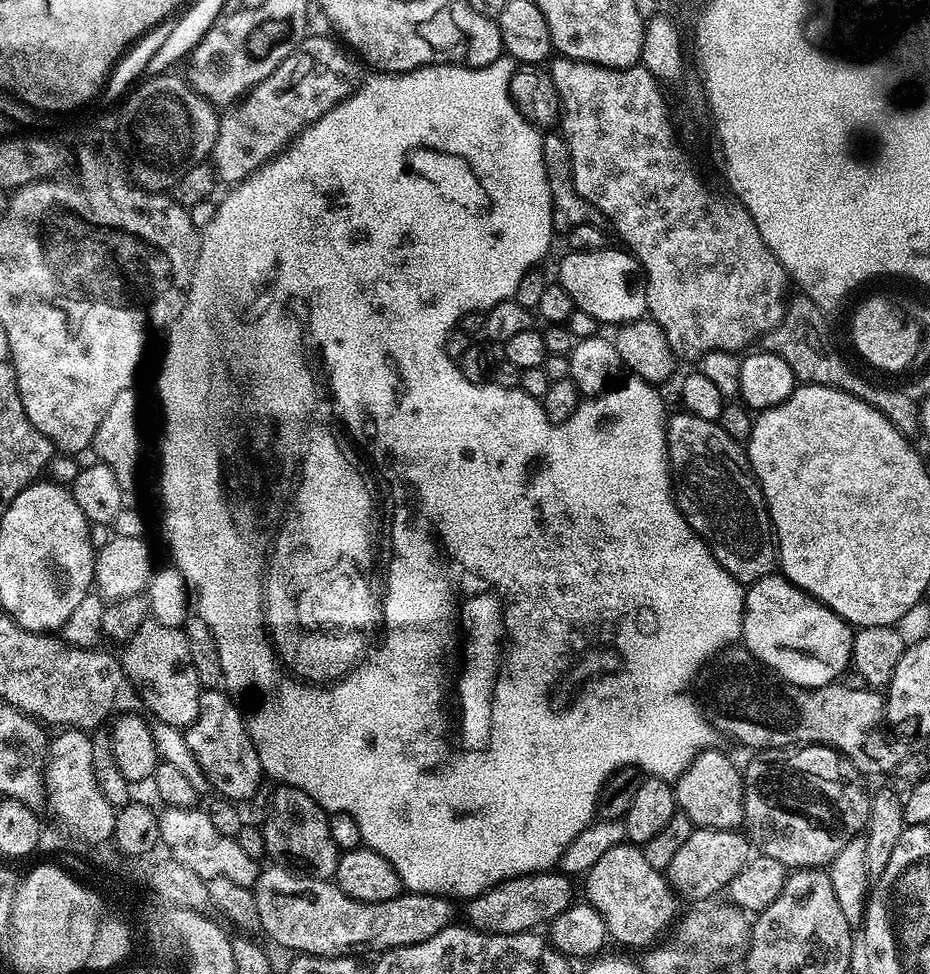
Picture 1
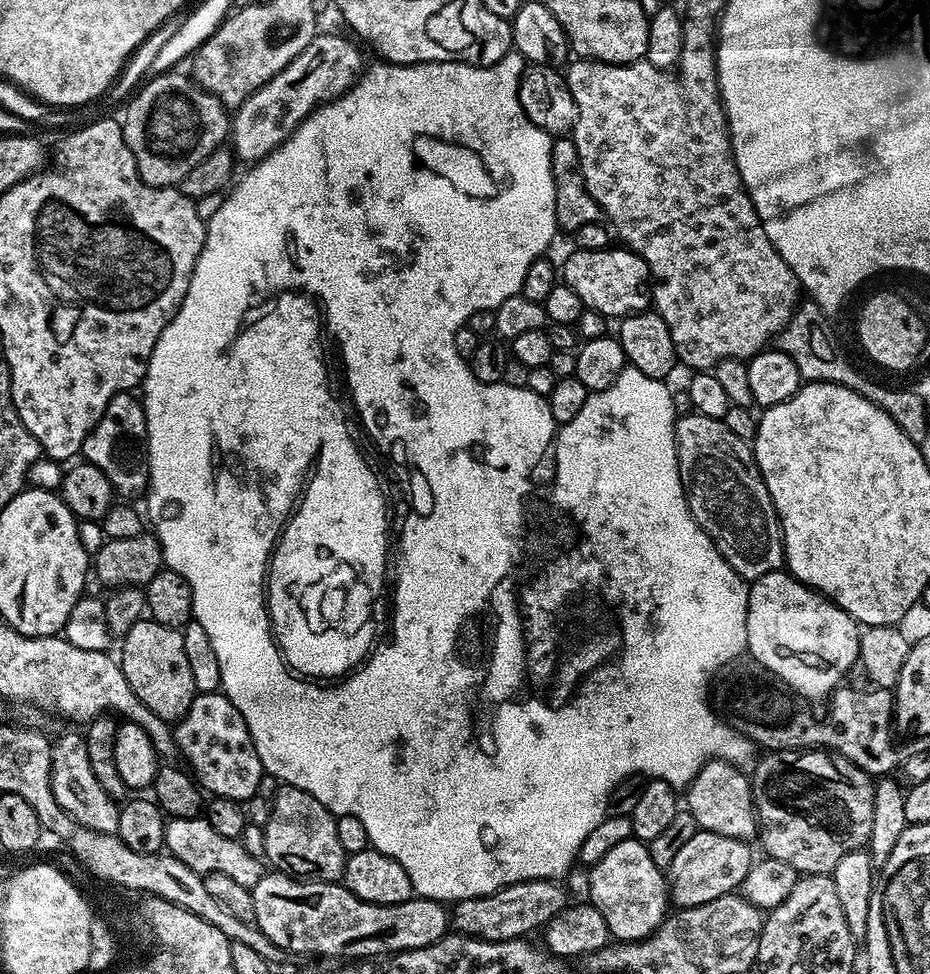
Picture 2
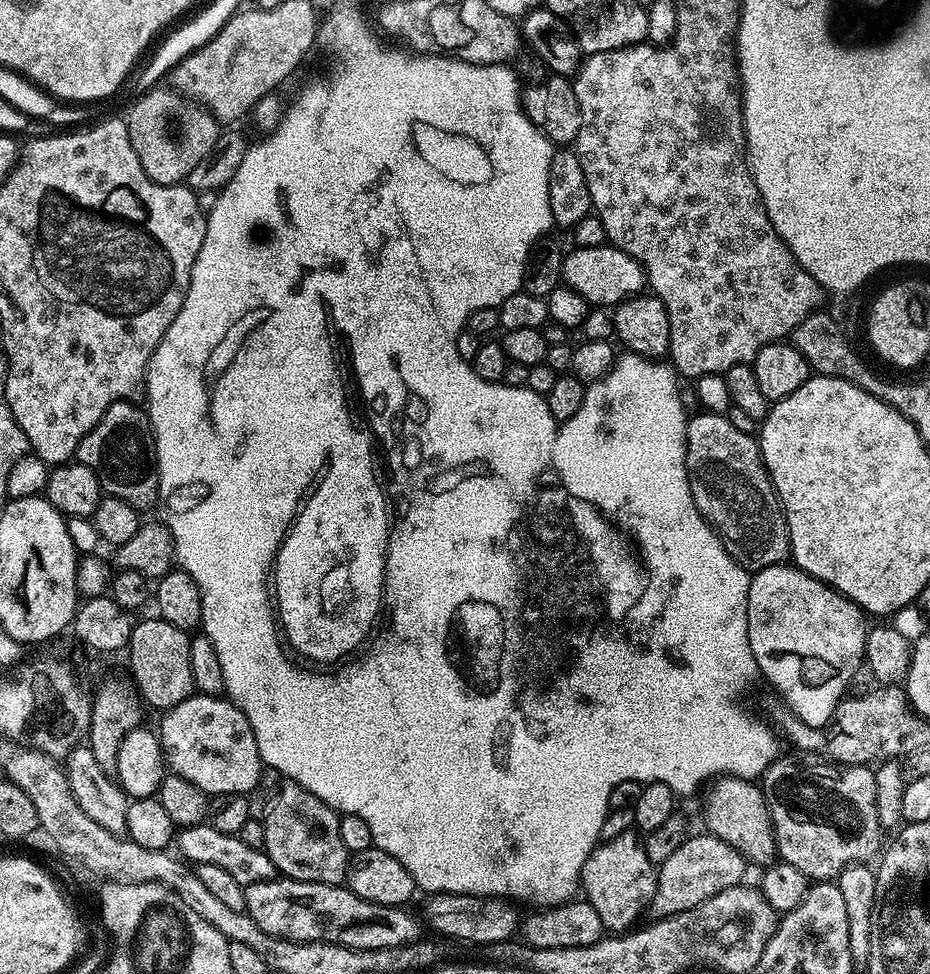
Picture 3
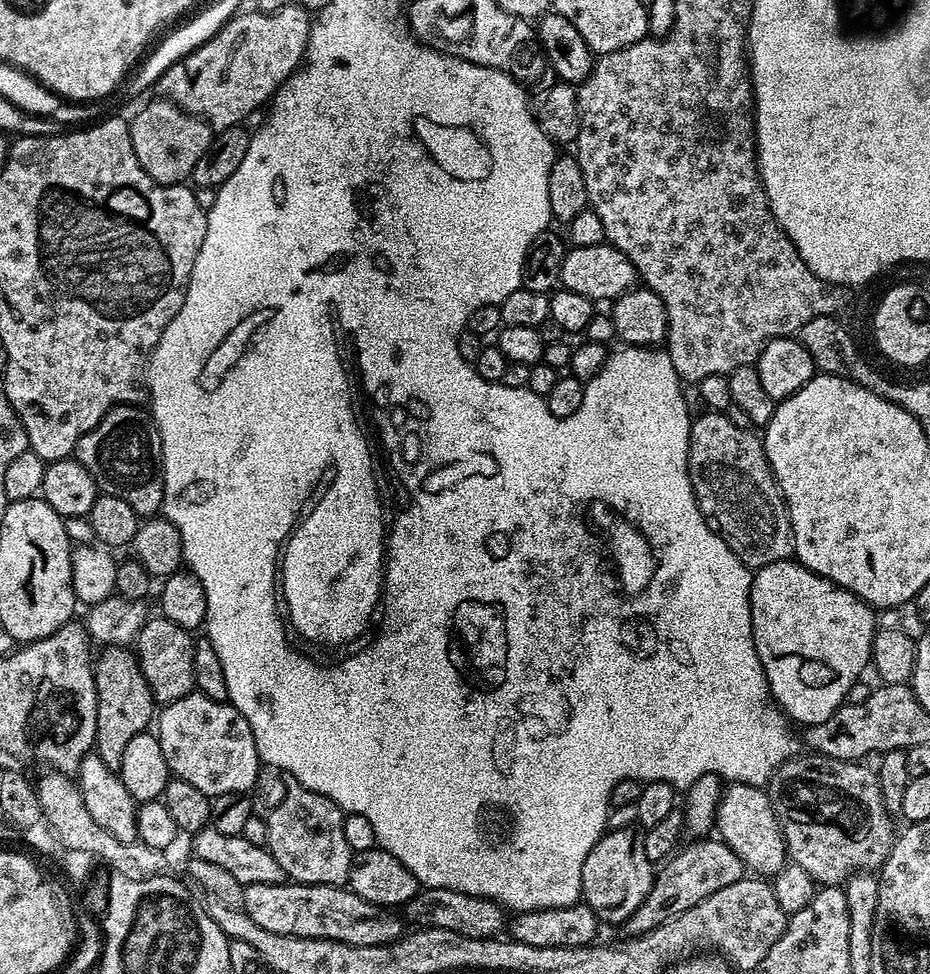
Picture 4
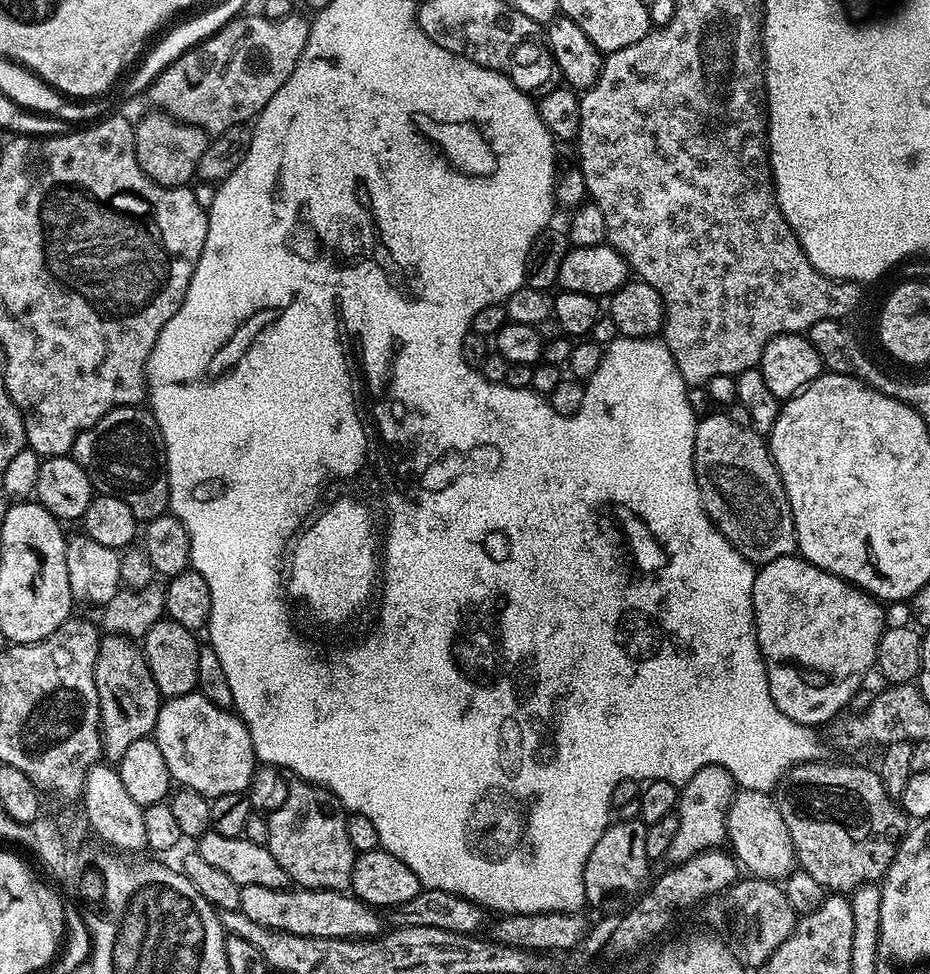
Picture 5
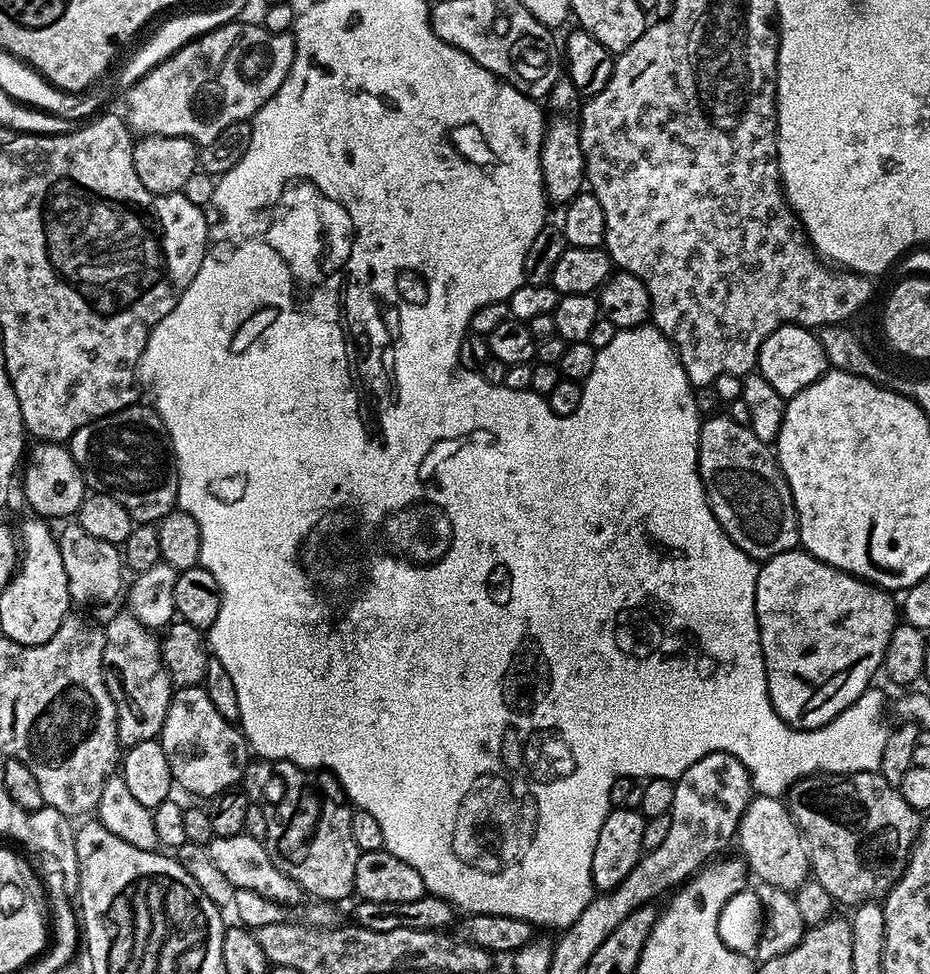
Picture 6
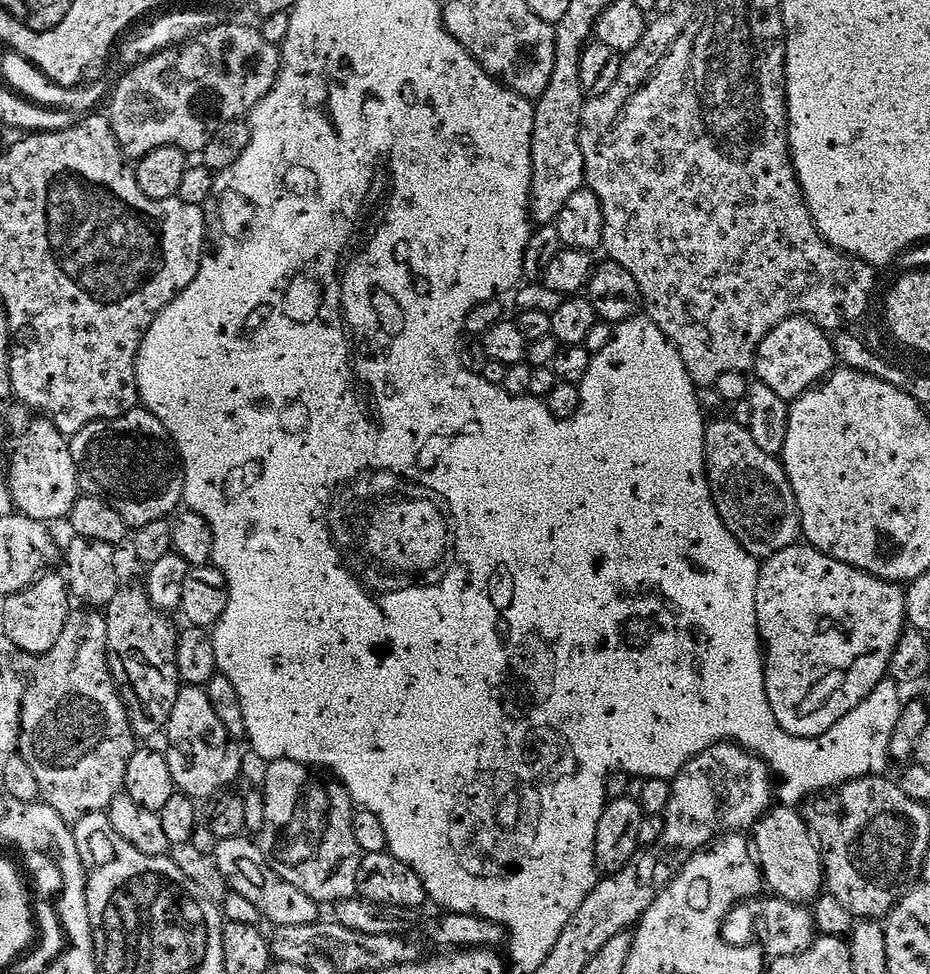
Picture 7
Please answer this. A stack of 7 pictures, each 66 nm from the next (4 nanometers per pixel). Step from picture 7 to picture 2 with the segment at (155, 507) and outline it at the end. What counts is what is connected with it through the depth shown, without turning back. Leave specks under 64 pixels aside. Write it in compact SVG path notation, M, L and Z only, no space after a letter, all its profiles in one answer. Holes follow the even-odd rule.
M131 391L119 392L114 398L110 398L110 402L106 406L106 410L102 414L102 418L94 426L94 430L86 438L82 449L82 456L85 461L94 466L98 466L98 470L102 470L108 476L108 481L112 483L113 489L117 493L120 492L121 497L132 498L128 496L143 497L149 491L150 481L148 479L148 453L146 445L148 442L148 423L144 417L144 406L139 399L132 397Z

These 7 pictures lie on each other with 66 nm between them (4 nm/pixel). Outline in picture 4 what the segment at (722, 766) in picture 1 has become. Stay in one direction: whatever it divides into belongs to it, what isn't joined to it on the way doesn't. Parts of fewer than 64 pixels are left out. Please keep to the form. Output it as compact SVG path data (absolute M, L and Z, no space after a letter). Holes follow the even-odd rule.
M729 783L720 798L716 811L715 831L725 844L732 845L734 854L744 863L745 869L754 871L764 878L775 877L789 863L788 847L784 845L784 835L780 829L778 818L774 814L774 806L770 802L767 791L754 784Z

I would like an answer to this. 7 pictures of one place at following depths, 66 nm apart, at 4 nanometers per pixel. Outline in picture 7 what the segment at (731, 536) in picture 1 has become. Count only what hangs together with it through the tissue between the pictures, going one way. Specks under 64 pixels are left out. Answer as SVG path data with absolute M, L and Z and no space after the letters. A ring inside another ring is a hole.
M731 418L713 419L704 426L704 472L708 475L708 485L714 506L730 534L738 538L741 546L750 555L763 558L797 543L801 535L800 512L796 509L794 490L784 472L783 463L777 457L766 454L750 438L747 426L734 422Z

